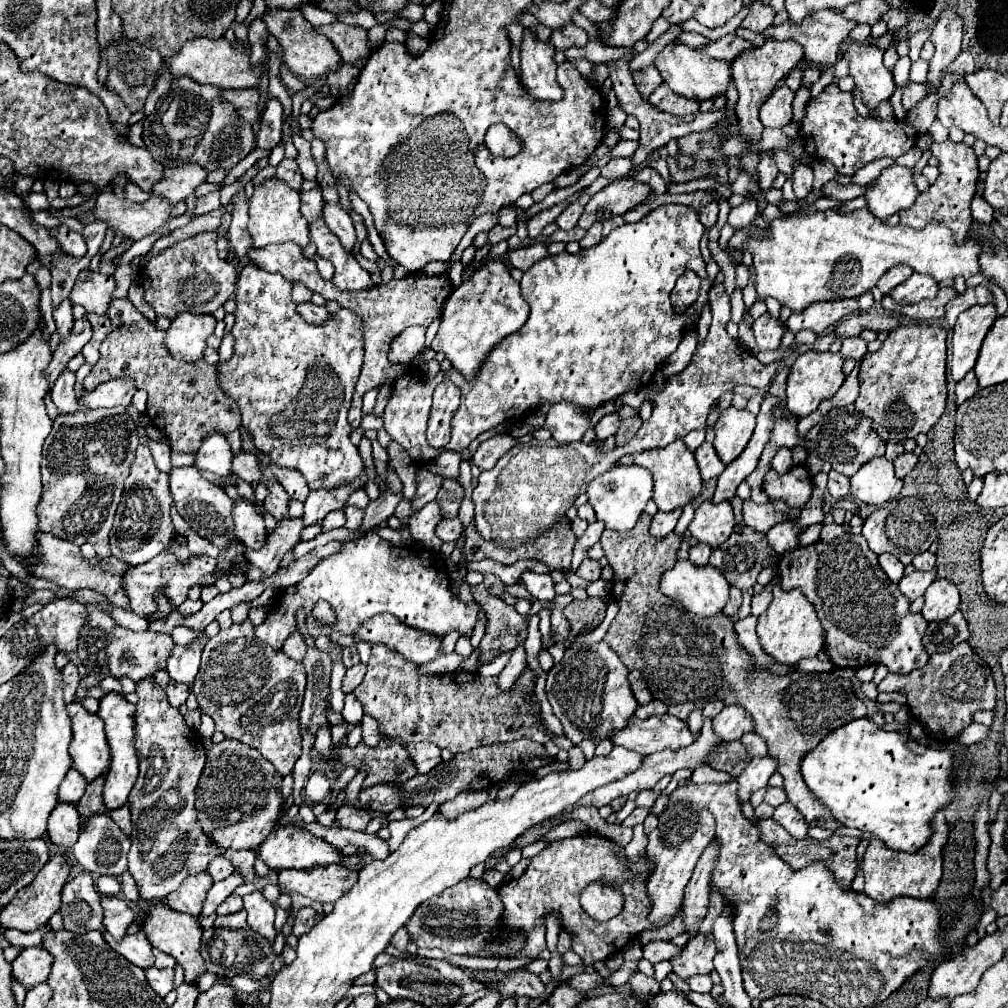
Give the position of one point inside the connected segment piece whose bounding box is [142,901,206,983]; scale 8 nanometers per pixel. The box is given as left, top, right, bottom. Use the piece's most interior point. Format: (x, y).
(178, 934)

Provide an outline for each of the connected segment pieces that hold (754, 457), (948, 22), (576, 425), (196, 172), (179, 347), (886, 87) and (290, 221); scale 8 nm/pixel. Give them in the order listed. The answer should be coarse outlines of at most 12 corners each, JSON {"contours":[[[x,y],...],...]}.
{"contours":[[[766,393],[750,443],[718,477],[714,503],[732,499],[756,469],[772,433],[772,409]],[[944,11],[932,29],[928,83],[960,55],[962,19]],[[574,401],[548,411],[544,427],[558,443],[574,443],[592,427],[592,413]],[[200,165],[166,167],[154,193],[170,203],[186,201],[206,183]],[[176,315],[166,335],[172,357],[202,359],[214,315]],[[848,41],[842,59],[868,107],[892,97],[896,85],[870,43]],[[274,179],[254,189],[254,247],[306,247],[300,191]]]}

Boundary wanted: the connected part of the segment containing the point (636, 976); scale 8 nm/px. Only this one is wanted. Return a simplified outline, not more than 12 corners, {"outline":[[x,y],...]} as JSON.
{"outline":[[634,971],[628,979],[638,999],[644,999],[660,983],[654,977]]}

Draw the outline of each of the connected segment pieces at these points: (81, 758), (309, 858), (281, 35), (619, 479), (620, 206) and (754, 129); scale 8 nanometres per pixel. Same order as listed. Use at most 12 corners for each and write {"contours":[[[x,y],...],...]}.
{"contours":[[[76,701],[72,767],[86,781],[110,767],[104,723]],[[298,825],[274,829],[256,855],[270,869],[310,869],[342,855]],[[266,9],[282,59],[304,79],[328,77],[342,61],[298,9]],[[616,465],[586,489],[606,529],[630,531],[648,499],[652,475]],[[612,181],[592,195],[578,221],[622,215],[650,195],[646,183]],[[766,38],[732,61],[738,135],[760,143],[760,105],[804,51]]]}

